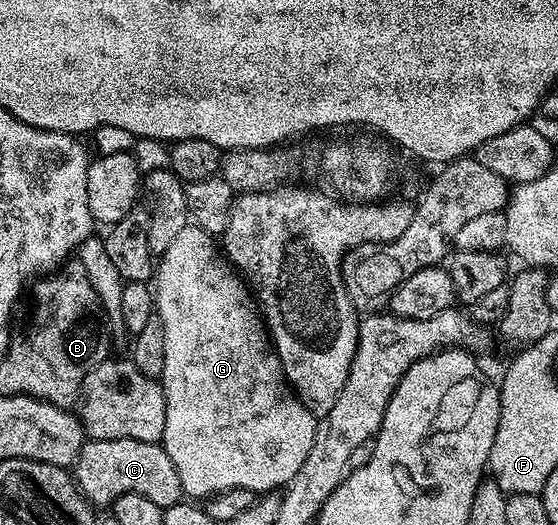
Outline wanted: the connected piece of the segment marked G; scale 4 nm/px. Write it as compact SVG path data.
M188 225L182 229L172 245L157 260L156 317L164 325L164 373L160 382L166 398L166 416L161 444L168 453L168 457L172 457L172 465L176 465L176 473L180 473L180 485L183 492L194 501L202 501L207 497L219 495L221 491L232 489L248 489L255 493L277 492L285 488L286 484L292 481L292 477L296 477L296 473L300 473L300 465L304 465L308 453L312 453L312 441L316 437L319 420L315 419L314 414L302 404L297 394L292 393L290 384L286 382L282 359L274 349L263 316L255 310L255 307L251 288L247 286L243 276L235 270L230 260L220 250L215 236L209 235L196 225Z

